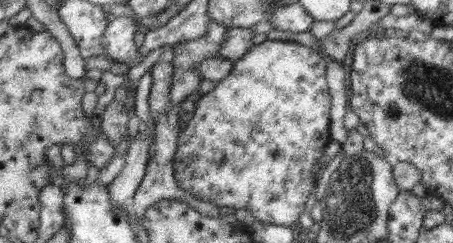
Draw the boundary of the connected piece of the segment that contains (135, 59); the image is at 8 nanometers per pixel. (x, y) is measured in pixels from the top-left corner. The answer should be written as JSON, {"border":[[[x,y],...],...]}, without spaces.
{"border":[[[118,17],[108,23],[104,35],[102,35],[102,46],[106,50],[106,56],[110,60],[126,63],[130,67],[139,65],[144,56],[138,54],[135,47],[134,37],[137,31],[143,31],[140,19]]]}

